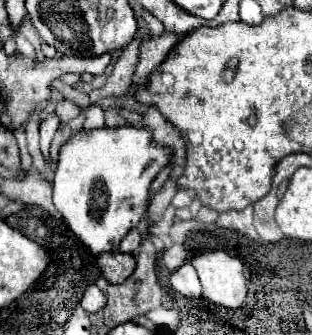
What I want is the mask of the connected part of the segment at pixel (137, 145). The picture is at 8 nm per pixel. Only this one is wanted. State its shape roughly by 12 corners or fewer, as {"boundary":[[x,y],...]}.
{"boundary":[[146,127],[76,131],[54,205],[92,255],[148,213],[170,149]]}

